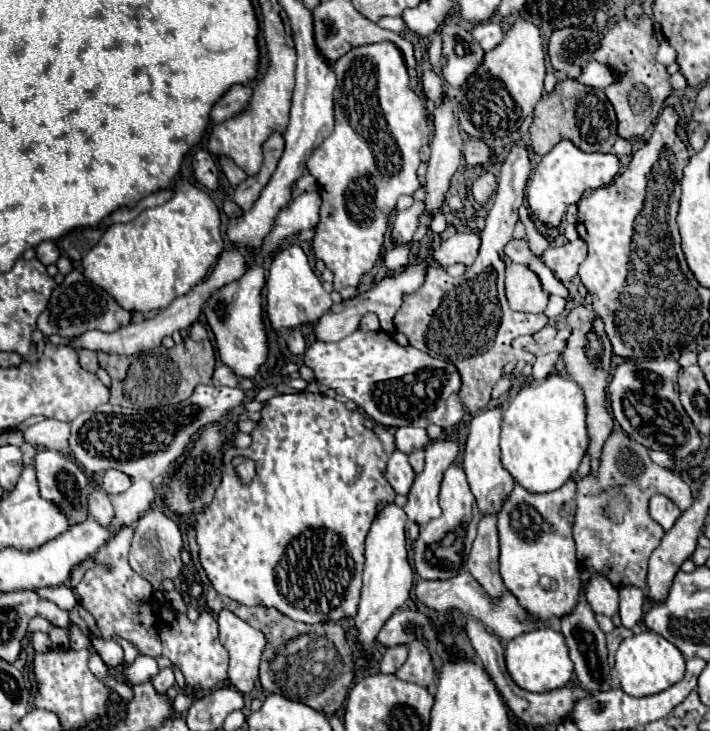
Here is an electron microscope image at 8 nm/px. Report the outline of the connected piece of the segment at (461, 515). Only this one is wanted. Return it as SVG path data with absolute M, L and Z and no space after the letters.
M451 465L445 471L443 483L441 483L441 493L439 493L439 505L443 509L441 517L423 525L417 541L413 543L415 569L421 579L431 579L431 581L449 579L449 577L455 577L461 571L465 571L469 549L477 535L477 523L481 519L481 513L477 513L475 497L467 485L461 465Z

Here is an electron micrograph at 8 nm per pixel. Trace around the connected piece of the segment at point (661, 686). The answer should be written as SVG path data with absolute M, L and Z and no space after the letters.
M643 631L625 639L615 655L615 673L621 681L621 689L633 697L647 697L665 691L667 687L681 681L685 675L685 659L681 651L653 631Z

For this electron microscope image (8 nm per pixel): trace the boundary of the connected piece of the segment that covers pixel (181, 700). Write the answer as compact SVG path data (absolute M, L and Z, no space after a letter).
M179 693L179 695L173 699L173 709L175 709L175 713L183 713L183 711L187 711L195 701L197 701L195 695Z

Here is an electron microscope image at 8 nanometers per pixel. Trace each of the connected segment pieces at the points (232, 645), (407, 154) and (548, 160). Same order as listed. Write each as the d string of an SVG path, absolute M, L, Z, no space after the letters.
M231 611L219 613L219 639L229 653L229 681L241 691L249 693L259 677L259 661L265 647L265 637Z
M381 41L355 47L335 61L335 73L335 129L311 153L307 169L319 181L319 193L323 199L321 219L315 227L311 247L315 257L333 271L335 291L341 291L347 285L359 285L361 277L375 267L383 249L391 211L401 195L413 195L419 189L419 149L431 139L431 123L425 99L409 87L407 67L397 45Z
M561 141L553 147L551 153L547 153L539 161L535 173L529 179L527 201L531 213L547 229L557 229L569 205L579 203L579 199L587 189L599 189L603 185L609 185L609 181L613 181L617 171L619 159L613 153L583 153L571 141Z

